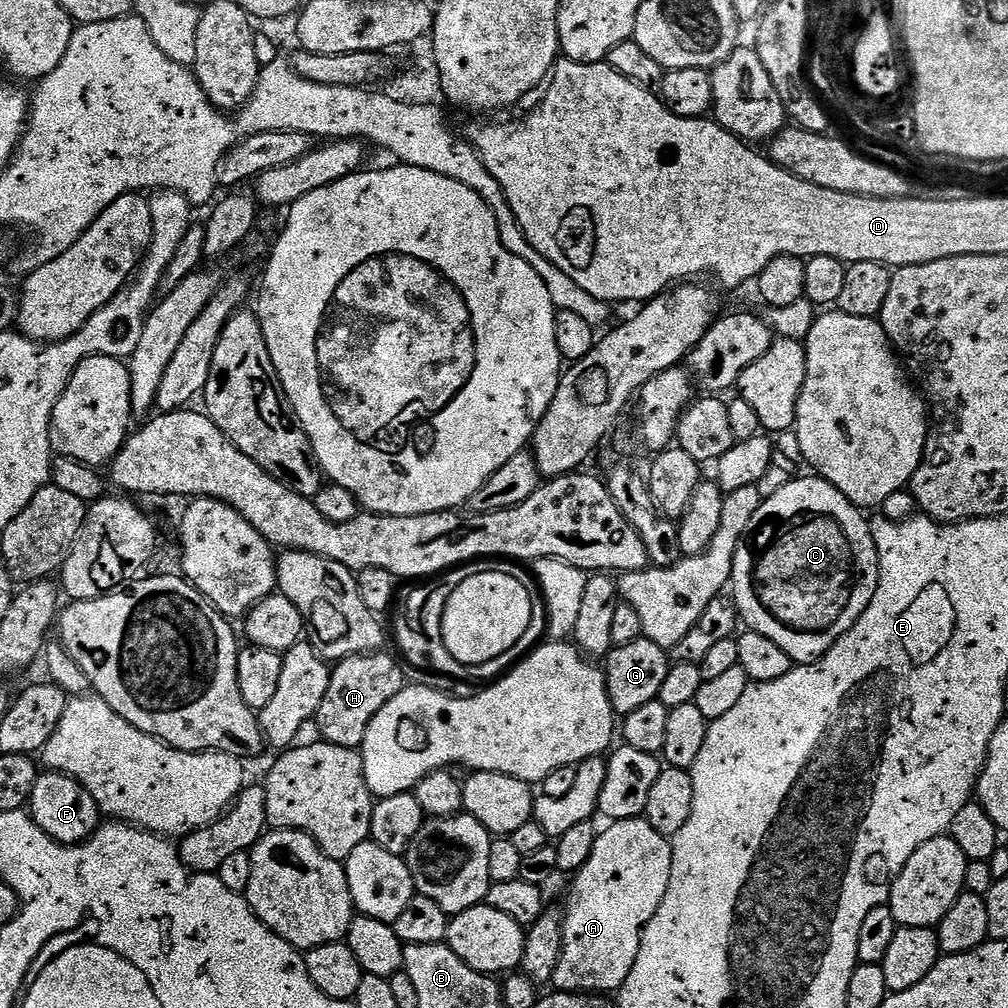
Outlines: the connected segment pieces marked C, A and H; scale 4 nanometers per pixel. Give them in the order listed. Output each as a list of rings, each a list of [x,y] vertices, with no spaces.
[[[815,474],[801,475],[799,478],[789,479],[788,484],[781,486],[777,492],[772,492],[763,497],[758,512],[754,514],[750,524],[746,527],[746,532],[742,534],[741,541],[738,542],[737,553],[734,554],[732,563],[732,579],[730,581],[731,599],[734,601],[736,611],[743,627],[750,632],[762,634],[762,638],[770,638],[781,650],[786,650],[786,654],[791,658],[793,665],[803,666],[814,664],[816,661],[830,651],[834,642],[842,638],[858,622],[858,618],[870,606],[874,594],[878,590],[878,578],[880,577],[880,559],[878,550],[874,546],[872,537],[872,524],[867,520],[865,513],[856,505],[850,503],[842,493],[840,493],[828,480],[822,480]]]
[[[643,818],[617,820],[607,827],[597,835],[586,866],[571,877],[568,912],[563,913],[564,949],[552,979],[562,992],[619,993],[634,970],[644,928],[662,906],[666,886],[670,886],[669,837],[658,834]]]
[[[381,650],[362,656],[347,656],[331,669],[332,677],[330,686],[326,686],[326,698],[322,698],[322,706],[314,717],[314,724],[320,727],[320,732],[324,735],[321,737],[327,743],[359,749],[363,745],[368,723],[374,718],[374,714],[378,714],[378,710],[382,710],[382,706],[386,706],[386,702],[390,702],[390,698],[394,698],[394,694],[398,694],[406,686],[404,672],[400,669],[401,661],[395,655],[387,656],[386,653],[387,651]]]

